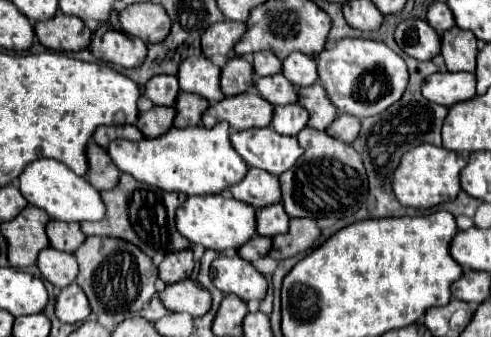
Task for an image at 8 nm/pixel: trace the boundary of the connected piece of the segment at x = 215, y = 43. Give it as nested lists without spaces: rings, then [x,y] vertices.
[[[221,21],[219,25],[211,25],[207,33],[201,37],[201,49],[205,57],[223,55],[229,57],[233,47],[239,43],[239,39],[245,35],[247,25],[239,21]]]

